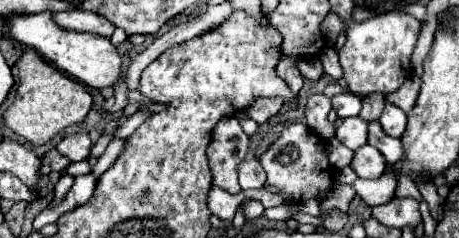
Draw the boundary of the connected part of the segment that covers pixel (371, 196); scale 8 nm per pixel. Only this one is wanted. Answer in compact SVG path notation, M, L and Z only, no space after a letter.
M386 171L382 177L378 177L378 179L374 179L374 181L356 179L356 181L354 181L354 189L356 189L356 193L364 199L364 203L368 203L370 207L374 207L374 205L384 205L386 201L390 201L390 199L394 197L396 177Z

